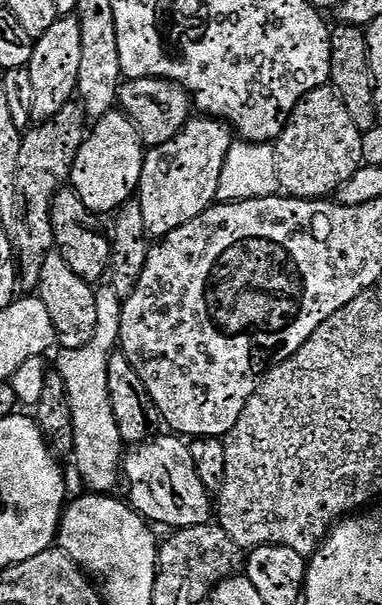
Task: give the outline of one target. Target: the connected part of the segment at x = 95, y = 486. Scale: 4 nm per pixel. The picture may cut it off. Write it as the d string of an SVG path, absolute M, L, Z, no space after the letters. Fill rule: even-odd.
M102 285L94 292L98 306L98 328L88 346L82 348L82 384L71 390L72 417L74 418L73 462L78 462L78 471L94 493L110 493L120 483L120 472L124 467L124 444L120 429L116 429L116 417L112 413L108 393L108 361L119 346L118 326L122 320L123 296L116 293L112 285Z

